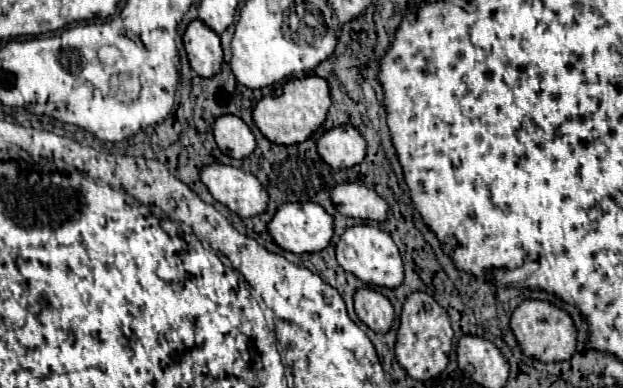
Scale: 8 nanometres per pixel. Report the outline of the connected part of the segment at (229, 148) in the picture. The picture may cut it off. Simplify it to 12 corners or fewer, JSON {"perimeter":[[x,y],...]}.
{"perimeter":[[218,116],[212,132],[230,158],[256,148],[250,128],[238,116]]}

